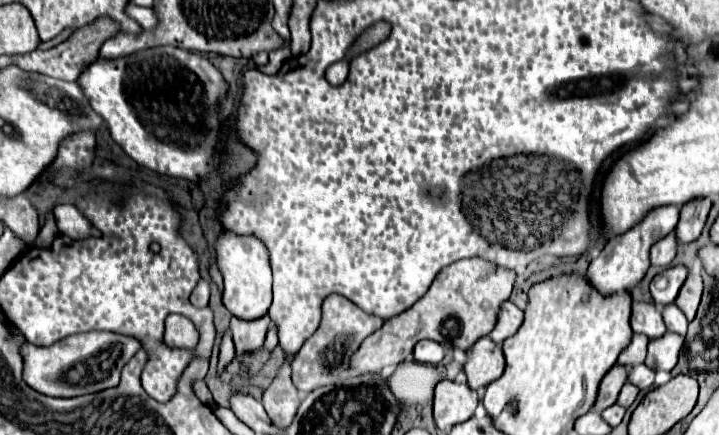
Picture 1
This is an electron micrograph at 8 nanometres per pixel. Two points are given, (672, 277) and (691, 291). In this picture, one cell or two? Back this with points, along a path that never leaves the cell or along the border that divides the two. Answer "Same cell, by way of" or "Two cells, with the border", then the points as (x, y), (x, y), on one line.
Two cells, with the border (675, 303), (675, 300), (679, 295), (681, 286), (683, 286), (683, 284), (685, 283), (685, 280), (687, 279), (687, 276), (690, 274), (691, 269)

